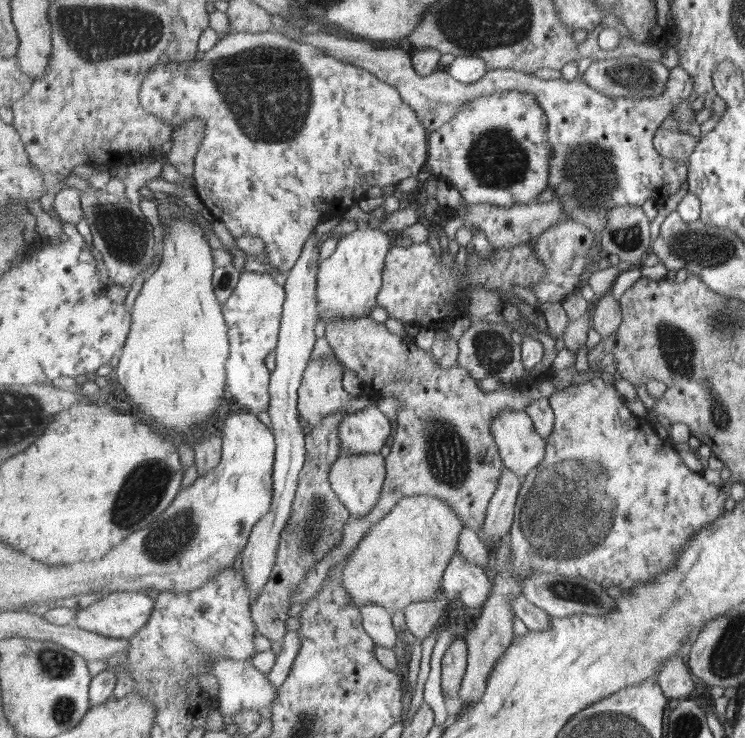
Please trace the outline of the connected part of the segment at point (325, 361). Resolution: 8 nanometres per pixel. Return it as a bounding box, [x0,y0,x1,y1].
[299,355,377,428]

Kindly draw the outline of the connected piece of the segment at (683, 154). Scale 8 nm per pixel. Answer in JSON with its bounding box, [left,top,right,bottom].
[654,126,701,160]

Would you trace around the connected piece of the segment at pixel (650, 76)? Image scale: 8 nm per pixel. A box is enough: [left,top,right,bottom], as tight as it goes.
[581,56,671,100]

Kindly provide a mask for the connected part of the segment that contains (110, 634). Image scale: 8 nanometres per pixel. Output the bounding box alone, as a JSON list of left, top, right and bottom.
[74,591,155,639]

